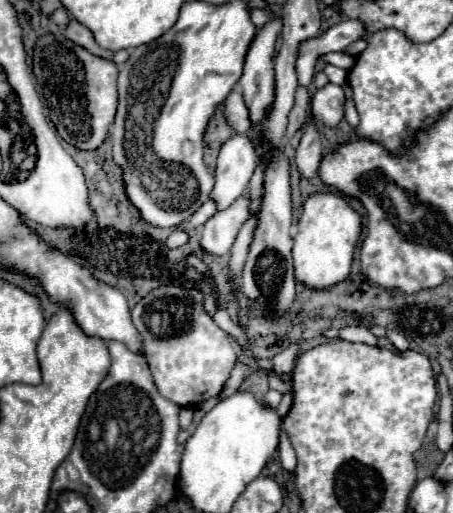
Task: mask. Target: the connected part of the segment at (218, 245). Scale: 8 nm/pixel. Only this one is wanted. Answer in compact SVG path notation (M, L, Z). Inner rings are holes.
M245 192L229 208L219 210L215 216L207 220L207 224L203 226L201 246L215 256L227 254L235 242L237 232L241 230L249 216L251 216L249 192Z

